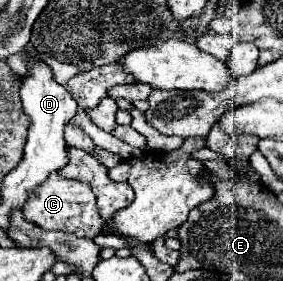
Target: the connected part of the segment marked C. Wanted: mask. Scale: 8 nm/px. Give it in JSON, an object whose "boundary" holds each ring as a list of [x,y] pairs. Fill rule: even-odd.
{"boundary":[[[53,172],[35,192],[31,192],[27,204],[23,206],[23,216],[43,230],[71,232],[79,238],[95,238],[103,230],[103,218],[95,206],[95,194],[91,188],[77,180],[67,180]]]}

